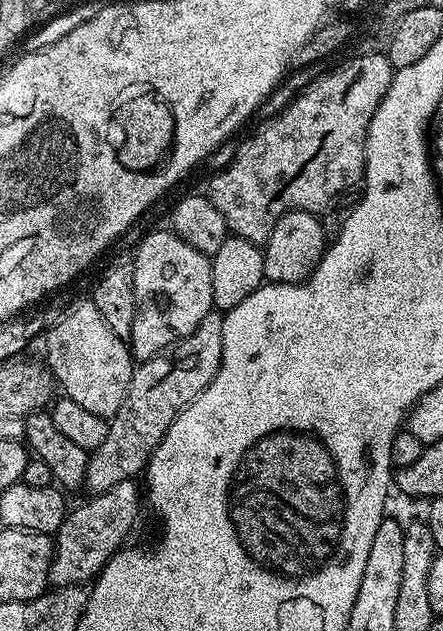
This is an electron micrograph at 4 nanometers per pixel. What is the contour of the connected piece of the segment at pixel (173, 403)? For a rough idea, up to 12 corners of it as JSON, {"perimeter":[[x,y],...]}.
{"perimeter":[[223,321],[133,367],[89,493],[139,477],[170,422],[218,374]]}

